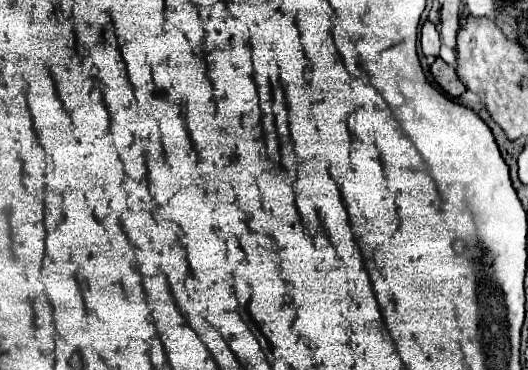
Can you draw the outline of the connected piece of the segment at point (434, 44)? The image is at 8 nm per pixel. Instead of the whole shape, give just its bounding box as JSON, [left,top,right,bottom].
[420,21,440,57]

